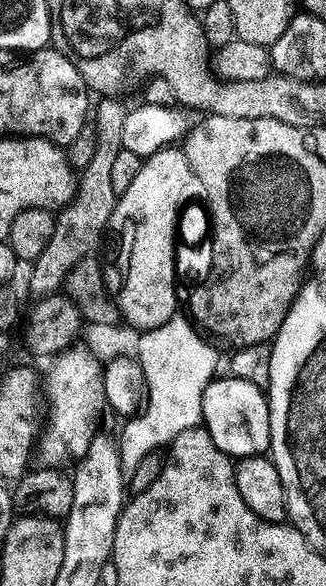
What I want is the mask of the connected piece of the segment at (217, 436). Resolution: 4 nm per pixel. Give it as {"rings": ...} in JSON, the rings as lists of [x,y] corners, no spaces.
{"rings":[[[218,376],[209,382],[202,393],[202,422],[216,448],[235,460],[269,451],[270,403],[263,387],[248,384],[248,380]]]}

